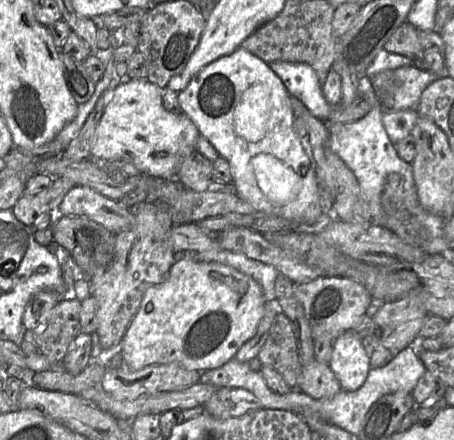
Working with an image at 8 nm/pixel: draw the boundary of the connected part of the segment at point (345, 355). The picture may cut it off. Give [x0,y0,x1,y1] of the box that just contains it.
[329,331,371,391]

